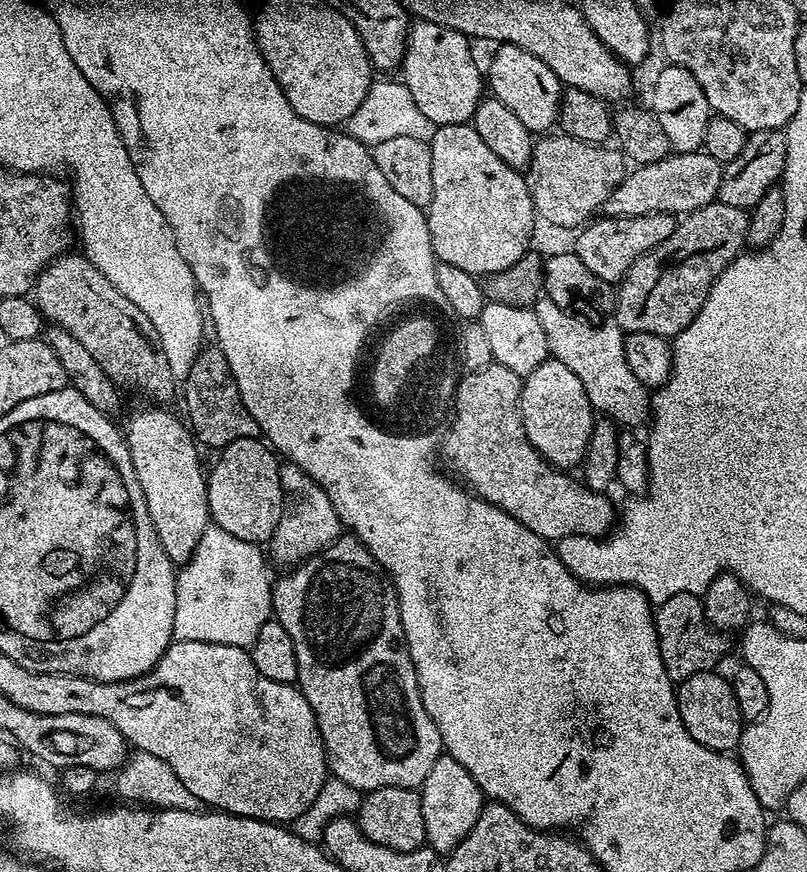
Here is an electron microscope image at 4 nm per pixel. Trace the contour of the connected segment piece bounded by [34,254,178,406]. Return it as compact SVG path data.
M82 254L72 255L57 256L37 274L34 299L41 317L73 336L117 386L133 388L157 405L171 405L172 395L178 392L178 381L170 374L158 330L94 262Z

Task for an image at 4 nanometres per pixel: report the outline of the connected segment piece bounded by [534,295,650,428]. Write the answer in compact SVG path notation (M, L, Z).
M545 295L537 301L534 311L546 333L549 357L562 362L562 366L567 366L577 376L578 382L582 382L582 390L586 390L586 398L590 398L593 409L601 417L620 426L629 424L632 428L649 423L650 392L642 382L638 382L638 378L634 378L626 363L626 333L615 319L605 319L608 320L605 324L591 324Z

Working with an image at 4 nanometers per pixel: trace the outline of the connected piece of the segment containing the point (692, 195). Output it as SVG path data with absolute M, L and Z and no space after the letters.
M702 150L666 156L658 162L631 169L623 182L611 192L601 213L609 219L645 216L656 212L687 214L716 200L723 173L721 164Z

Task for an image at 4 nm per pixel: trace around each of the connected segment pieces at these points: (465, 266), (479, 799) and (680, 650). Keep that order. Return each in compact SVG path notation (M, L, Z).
M471 123L442 124L437 127L436 133L430 141L430 171L431 177L434 180L434 192L432 200L426 206L426 215L428 218L428 229L430 230L430 242L439 263L459 266L461 270L466 270L479 278L488 272L506 270L514 262L522 258L525 252L529 251L531 244L528 243L532 240L532 227L538 224L536 207L532 201L532 189L529 181L526 179L523 171L506 166L506 162L502 162L502 158L498 158L498 154L494 154L494 150L490 150L490 146L486 146L486 142L482 142L482 138L478 138L478 130L474 130Z
M441 754L438 762L426 774L419 789L422 802L422 822L426 822L426 844L441 854L452 852L474 830L474 822L478 822L478 814L482 814L486 797L478 782L453 756Z
M679 592L658 605L654 612L658 646L666 674L679 682L699 672L710 672L717 667L724 652L725 637L708 623L703 599L695 592Z

